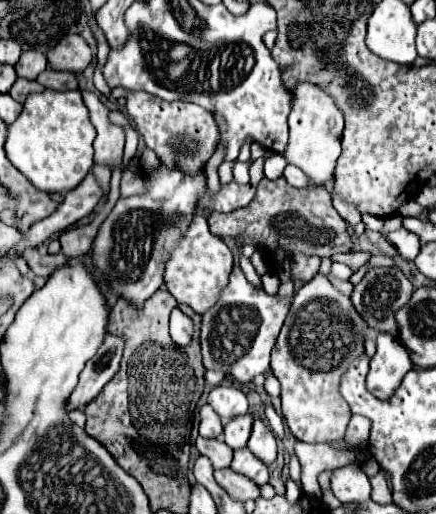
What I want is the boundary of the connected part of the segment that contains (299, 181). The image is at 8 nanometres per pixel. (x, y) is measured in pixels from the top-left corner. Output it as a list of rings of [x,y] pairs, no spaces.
[[[288,165],[288,167],[284,169],[282,177],[284,177],[290,185],[294,185],[294,187],[306,187],[306,185],[308,185],[308,179],[304,177],[304,173],[302,173],[298,167],[294,167],[294,165]]]

